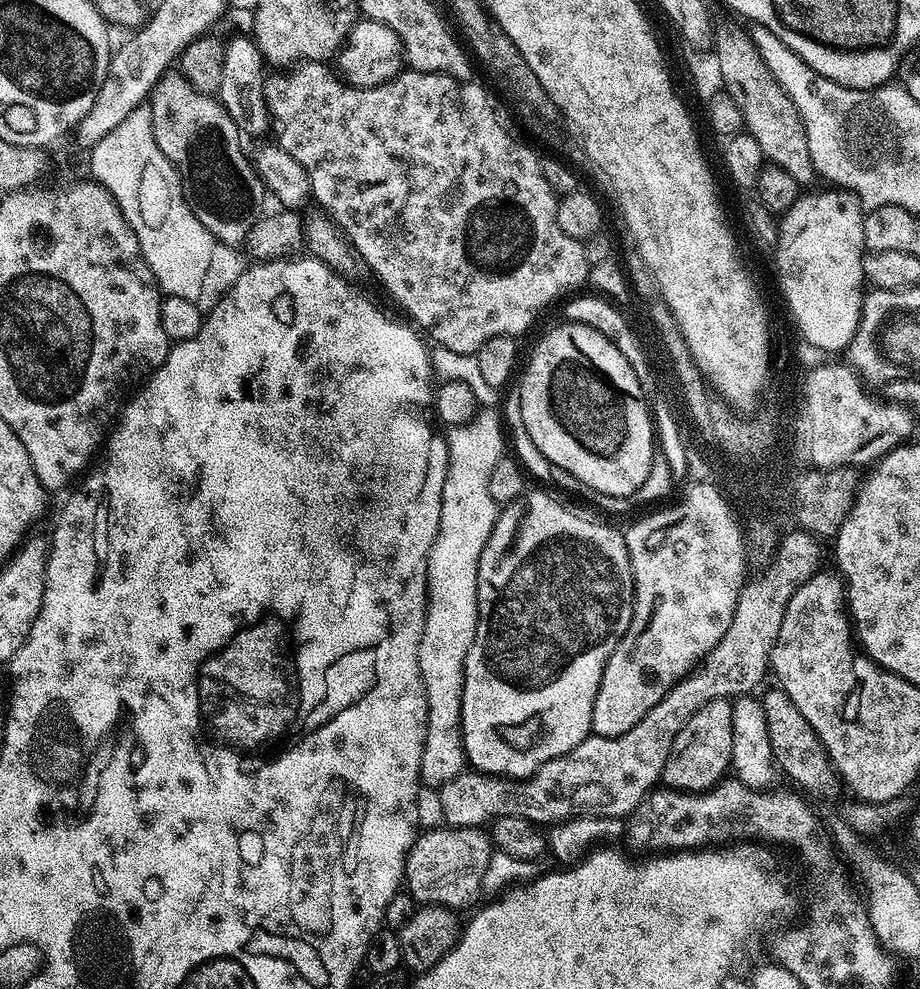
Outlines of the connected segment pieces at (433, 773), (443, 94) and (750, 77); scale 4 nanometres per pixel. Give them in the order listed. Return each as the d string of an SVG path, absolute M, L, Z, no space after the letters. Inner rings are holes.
M448 464L446 470L446 482L442 486L442 518L440 529L436 535L434 546L428 555L428 609L426 610L426 622L422 630L422 642L418 646L418 666L422 670L422 682L426 690L426 706L428 707L428 721L426 722L426 742L424 753L420 759L420 779L425 785L439 789L441 784L450 782L460 772L465 771L466 757L464 755L464 736L460 733L460 715L462 714L462 694L464 693L464 663L466 654L474 642L474 634L478 630L478 562L482 558L482 550L494 530L494 522L498 515L498 505L490 496L490 475L488 464Z
M306 60L297 63L295 67L293 67L296 69L294 69L292 73L276 72L273 76L272 74L265 75L263 84L265 105L268 108L271 131L276 131L276 136L274 136L275 143L279 144L282 150L286 150L286 154L290 154L290 158L294 158L294 162L298 162L298 166L302 166L302 170L306 170L306 174L310 178L310 186L312 187L311 199L315 201L319 207L323 208L325 212L329 212L333 220L336 221L341 233L346 237L348 243L355 248L357 257L359 257L363 263L364 260L368 263L369 270L380 279L381 286L396 299L398 307L404 308L405 314L409 316L407 319L411 321L429 341L432 339L433 345L445 348L446 350L456 351L458 354L470 355L477 353L487 339L494 338L496 335L520 338L520 335L535 322L536 312L542 311L547 304L554 303L559 296L565 295L564 297L567 297L569 294L575 293L577 289L579 289L576 287L589 279L590 263L588 261L588 255L585 252L585 245L581 243L581 241L567 236L558 226L558 218L556 217L558 196L557 193L552 191L550 182L546 182L541 157L536 157L526 145L519 144L519 142L504 129L504 124L500 121L499 114L496 113L496 104L492 101L493 93L491 91L488 93L482 85L476 84L477 82L456 80L452 76L445 76L443 72L418 72L415 70L401 71L399 75L373 88L353 88L350 84L345 83L331 68L332 73L331 70L327 68L328 66L327 63L319 60Z
M724 32L721 36L719 33L714 40L714 51L722 68L723 91L737 103L747 135L758 142L765 161L790 174L801 186L812 186L808 184L818 180L818 173L816 160L810 154L806 126L786 90L770 74L751 37L746 32Z

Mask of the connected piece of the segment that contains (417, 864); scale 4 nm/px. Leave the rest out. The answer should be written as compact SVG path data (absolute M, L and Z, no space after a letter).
M439 826L421 831L412 843L412 849L404 859L404 879L406 890L412 895L417 905L437 904L442 908L461 910L484 888L483 875L486 874L487 863L490 862L494 849L487 831L475 828L449 828Z

